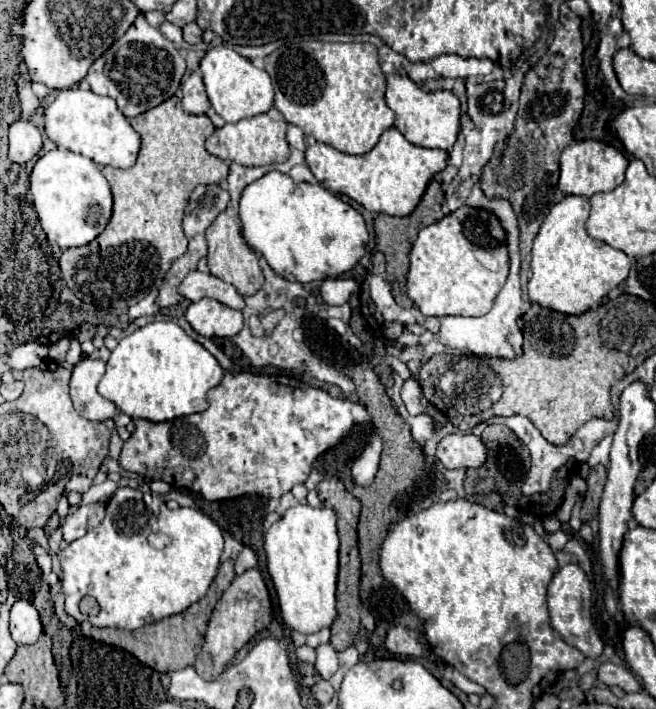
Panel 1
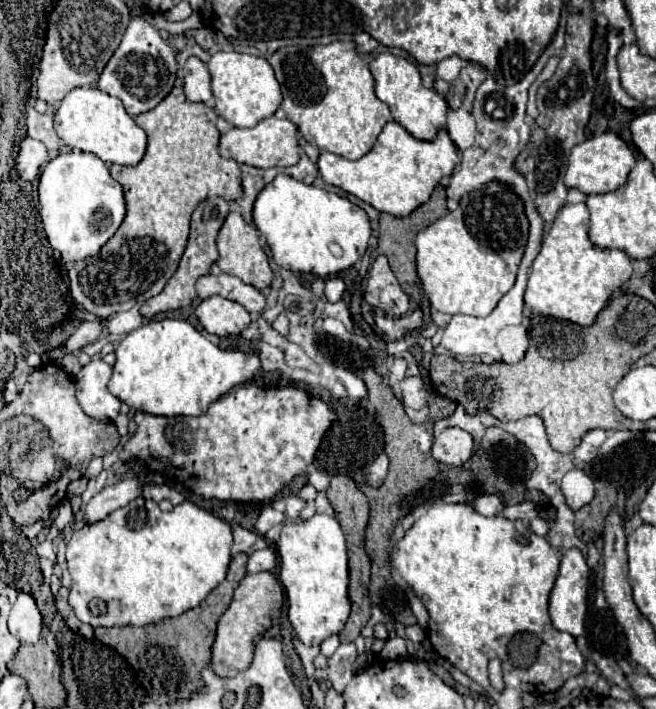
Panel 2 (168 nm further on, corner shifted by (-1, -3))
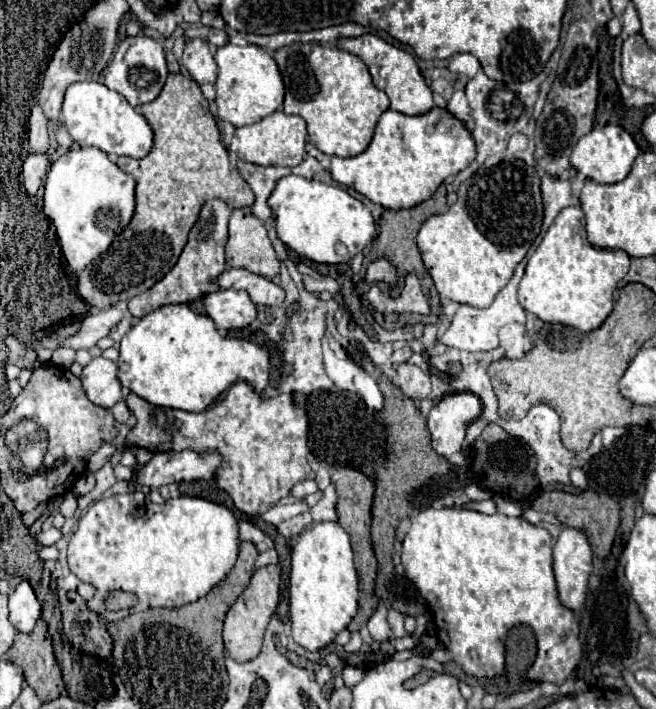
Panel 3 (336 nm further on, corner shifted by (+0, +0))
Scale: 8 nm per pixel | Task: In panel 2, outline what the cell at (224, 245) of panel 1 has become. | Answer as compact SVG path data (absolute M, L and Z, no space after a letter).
M229 213L219 235L217 235L217 249L219 249L219 269L227 275L239 277L243 283L249 283L253 287L257 287L259 291L263 291L265 287L271 285L273 279L273 271L269 267L267 255L261 247L261 239L259 239L259 231L253 225L247 225L239 213Z

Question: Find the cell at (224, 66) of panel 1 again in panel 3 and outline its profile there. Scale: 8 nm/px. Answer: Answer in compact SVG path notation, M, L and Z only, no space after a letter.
M228 42L216 50L214 60L218 64L218 78L214 84L218 118L234 126L248 126L260 122L282 106L284 82L270 52L264 52L264 48L256 48L254 44L236 46Z

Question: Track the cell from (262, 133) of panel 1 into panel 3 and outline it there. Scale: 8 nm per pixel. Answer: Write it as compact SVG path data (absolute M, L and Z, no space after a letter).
M282 110L266 116L264 120L236 128L230 142L230 150L238 154L240 160L260 164L260 166L298 166L304 160L306 146L306 122L300 116L290 116Z

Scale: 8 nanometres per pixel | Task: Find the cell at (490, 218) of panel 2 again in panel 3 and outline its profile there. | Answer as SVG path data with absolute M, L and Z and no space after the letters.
M510 160L490 168L478 168L460 184L458 202L446 214L430 216L418 232L422 260L440 296L476 308L490 306L540 234L542 220L540 176L534 166L522 160Z

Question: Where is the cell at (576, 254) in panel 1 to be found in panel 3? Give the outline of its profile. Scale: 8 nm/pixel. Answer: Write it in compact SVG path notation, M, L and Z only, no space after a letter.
M578 206L564 208L554 224L548 228L546 236L542 238L540 246L536 252L530 256L526 264L524 278L520 282L518 290L518 302L522 308L534 316L538 316L542 322L560 322L564 326L572 326L582 332L590 332L602 326L602 322L610 316L614 308L614 290L618 282L624 278L630 266L630 256L624 250L604 250L604 248L594 248L586 240L586 230L584 230L584 212Z

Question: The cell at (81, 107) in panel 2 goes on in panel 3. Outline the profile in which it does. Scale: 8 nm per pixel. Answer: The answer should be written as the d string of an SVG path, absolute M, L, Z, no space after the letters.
M76 82L68 86L62 104L62 124L74 142L100 148L106 154L144 158L152 148L152 128L148 120L130 106L124 96L100 82Z

